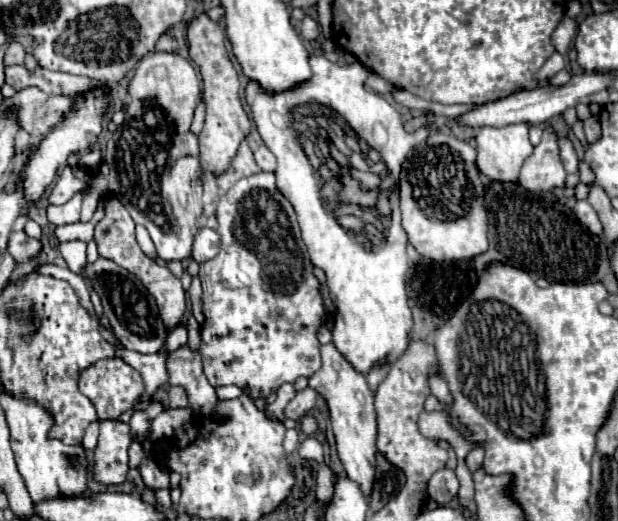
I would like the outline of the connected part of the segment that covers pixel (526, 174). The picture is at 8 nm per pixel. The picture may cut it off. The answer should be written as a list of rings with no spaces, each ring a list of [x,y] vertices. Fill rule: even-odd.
[[[552,126],[544,128],[542,140],[534,146],[532,156],[524,162],[518,182],[530,192],[548,192],[556,186],[564,186],[566,170],[560,162],[560,144]]]

